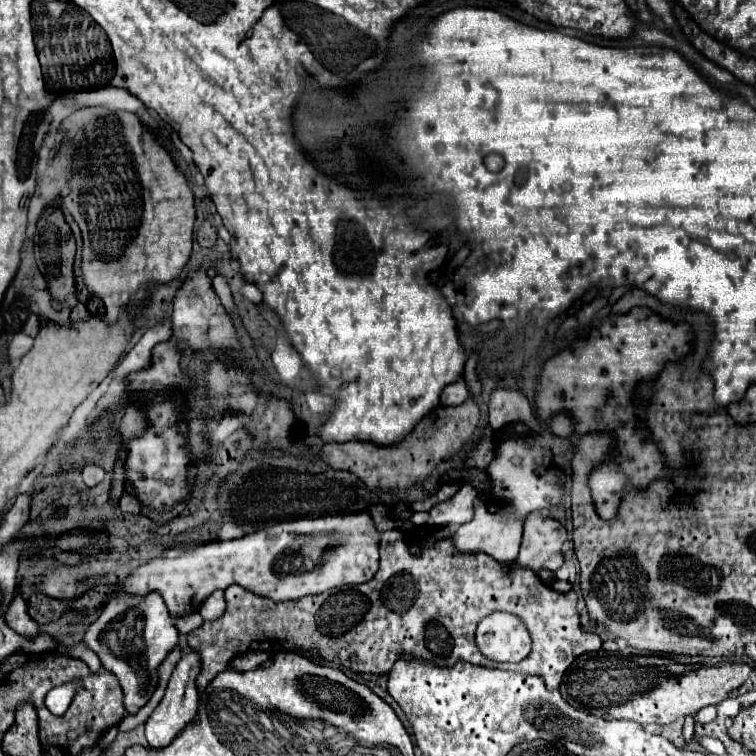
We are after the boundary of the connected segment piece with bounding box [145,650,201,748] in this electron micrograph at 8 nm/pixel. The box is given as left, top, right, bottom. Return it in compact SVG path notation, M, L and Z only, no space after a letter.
M195 650L185 652L181 656L181 660L177 662L177 666L173 668L173 672L171 672L171 678L167 682L167 690L165 690L163 700L153 710L149 720L145 722L145 736L147 736L147 742L153 748L163 748L163 744L169 744L175 738L175 732L179 732L179 728L183 728L183 724L187 724L187 720L191 716L195 716L195 712L197 712L197 686L195 686L195 680L199 676L199 672L201 672L199 652L195 652Z

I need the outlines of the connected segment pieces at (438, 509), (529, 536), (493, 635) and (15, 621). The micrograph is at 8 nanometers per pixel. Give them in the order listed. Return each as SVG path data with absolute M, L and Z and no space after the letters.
M461 486L455 496L451 496L445 502L435 504L429 514L431 520L435 524L463 524L463 522L471 522L473 512L475 512L475 500L477 494L471 486Z
M533 512L525 518L525 532L517 564L533 570L559 570L563 564L561 544L567 540L565 528L545 512Z
M509 612L485 616L475 634L479 652L495 662L521 662L531 652L531 636L523 620Z
M21 596L13 598L13 602L9 604L9 608L5 612L5 620L15 632L19 632L25 638L27 636L35 638L39 634L39 628L35 624L35 620L27 614L27 604L25 604L25 600Z

